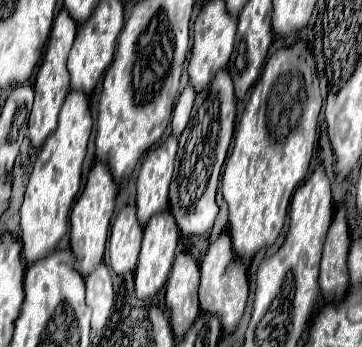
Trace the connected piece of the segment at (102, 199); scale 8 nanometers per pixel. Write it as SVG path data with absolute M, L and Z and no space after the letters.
M97 162L91 168L91 172L87 176L87 184L71 210L71 250L77 258L77 270L83 276L93 272L95 266L103 260L109 222L111 222L111 216L115 210L115 196L117 196L117 184L111 176L109 166L105 166L105 162Z

